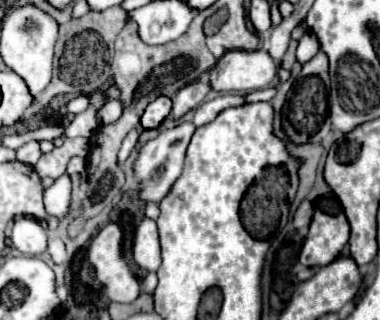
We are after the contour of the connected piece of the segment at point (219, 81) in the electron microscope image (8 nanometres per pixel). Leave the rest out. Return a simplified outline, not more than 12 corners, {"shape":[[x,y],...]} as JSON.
{"shape":[[266,49],[226,51],[208,71],[216,91],[268,87]]}

